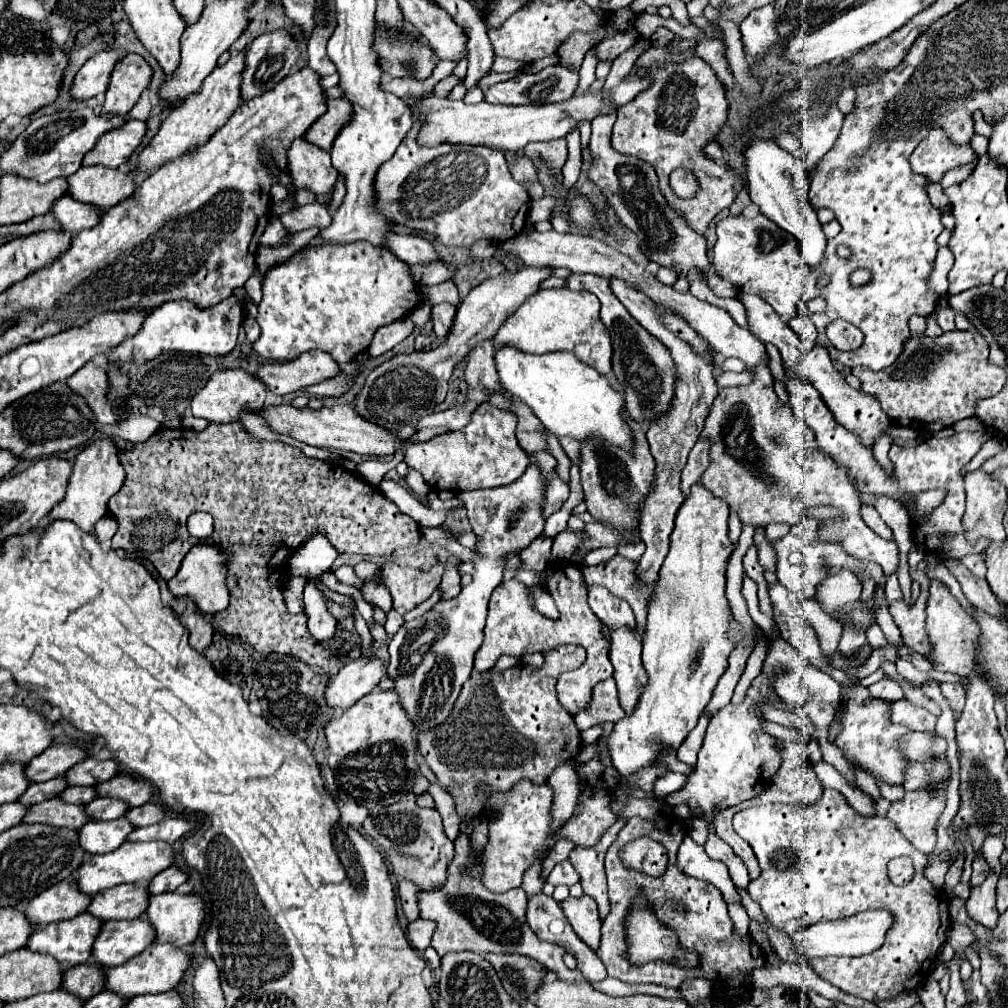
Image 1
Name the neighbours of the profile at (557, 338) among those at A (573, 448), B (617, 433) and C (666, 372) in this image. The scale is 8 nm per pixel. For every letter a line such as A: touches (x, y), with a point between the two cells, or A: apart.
A: apart
B: touches (557, 351)
C: touches (600, 321)

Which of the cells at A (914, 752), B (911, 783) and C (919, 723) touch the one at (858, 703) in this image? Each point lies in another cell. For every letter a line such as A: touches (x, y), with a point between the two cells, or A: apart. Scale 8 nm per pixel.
A: touches (898, 748)
B: touches (904, 773)
C: touches (895, 723)

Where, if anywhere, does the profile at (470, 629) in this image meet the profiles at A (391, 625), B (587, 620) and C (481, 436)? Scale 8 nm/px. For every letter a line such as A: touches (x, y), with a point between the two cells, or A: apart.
A: touches (400, 627)
B: touches (478, 648)
C: touches (495, 487)

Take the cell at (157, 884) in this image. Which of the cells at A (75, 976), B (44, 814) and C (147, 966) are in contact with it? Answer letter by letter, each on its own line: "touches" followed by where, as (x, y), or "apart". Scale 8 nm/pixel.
A: apart
B: apart
C: apart

